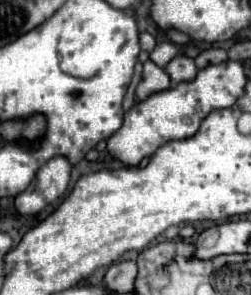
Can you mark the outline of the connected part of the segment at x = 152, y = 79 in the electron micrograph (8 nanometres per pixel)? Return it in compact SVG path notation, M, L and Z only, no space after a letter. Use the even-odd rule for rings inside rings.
M145 61L143 75L137 85L137 99L143 101L143 99L147 99L147 95L165 91L169 87L171 87L171 81L169 81L169 75L165 73L165 69L157 67L153 61Z

